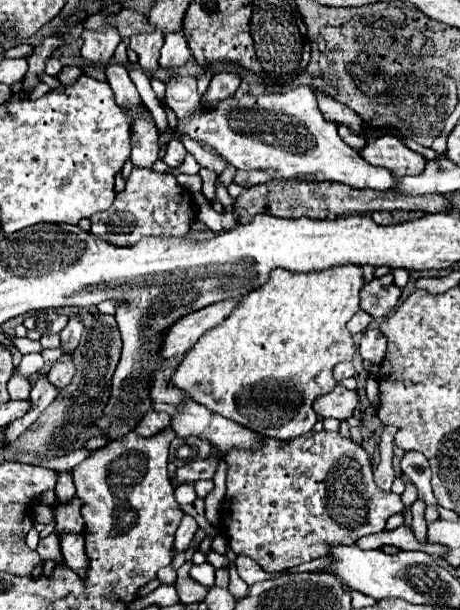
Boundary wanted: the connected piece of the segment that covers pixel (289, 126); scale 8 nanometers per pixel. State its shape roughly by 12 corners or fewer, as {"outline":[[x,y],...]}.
{"outline":[[308,85],[232,95],[158,135],[236,169],[324,173],[354,189],[398,179],[348,147]]}

